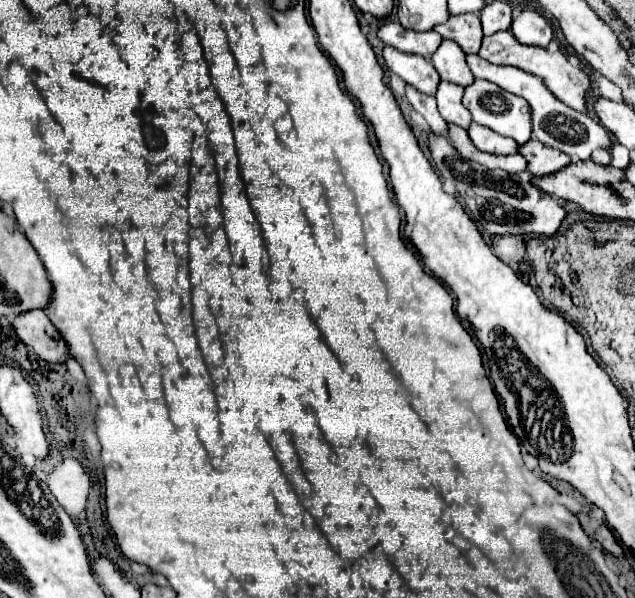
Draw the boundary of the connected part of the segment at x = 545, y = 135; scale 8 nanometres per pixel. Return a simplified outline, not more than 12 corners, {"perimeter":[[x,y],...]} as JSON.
{"perimeter":[[466,56],[474,78],[530,104],[532,138],[588,160],[608,132],[548,92],[544,80]]}

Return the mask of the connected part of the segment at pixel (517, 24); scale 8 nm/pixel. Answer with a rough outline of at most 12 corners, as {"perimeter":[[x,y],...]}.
{"perimeter":[[536,10],[510,26],[520,44],[548,46],[552,26]]}

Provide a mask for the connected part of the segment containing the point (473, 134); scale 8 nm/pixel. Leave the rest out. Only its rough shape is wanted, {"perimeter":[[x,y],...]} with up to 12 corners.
{"perimeter":[[474,122],[468,136],[488,154],[516,154],[518,144]]}

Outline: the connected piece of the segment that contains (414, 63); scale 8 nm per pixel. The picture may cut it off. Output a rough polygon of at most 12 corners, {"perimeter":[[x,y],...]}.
{"perimeter":[[392,46],[382,54],[388,70],[430,96],[440,76],[430,60]]}

